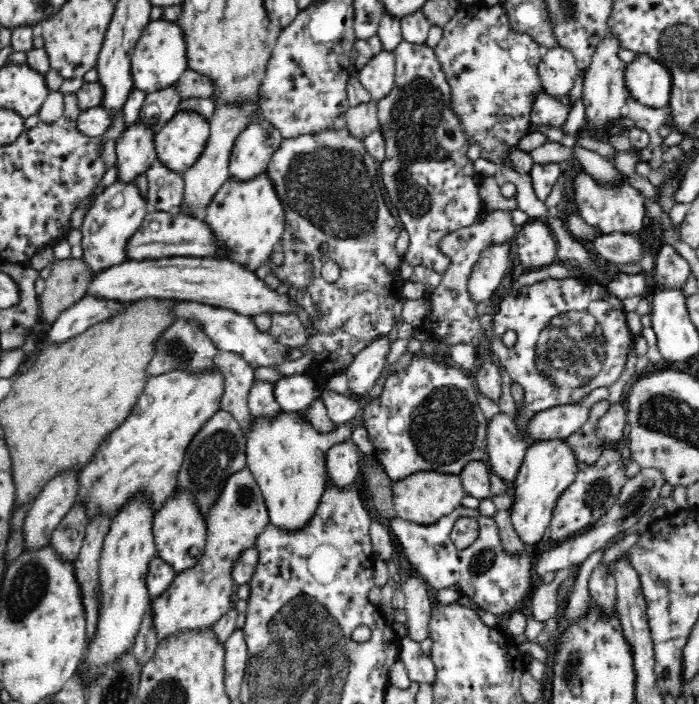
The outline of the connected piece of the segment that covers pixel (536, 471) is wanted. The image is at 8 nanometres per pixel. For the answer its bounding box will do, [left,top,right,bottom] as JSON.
[510,438,580,546]

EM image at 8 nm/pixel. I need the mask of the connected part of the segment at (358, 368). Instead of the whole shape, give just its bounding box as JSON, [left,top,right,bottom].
[345,334,392,396]

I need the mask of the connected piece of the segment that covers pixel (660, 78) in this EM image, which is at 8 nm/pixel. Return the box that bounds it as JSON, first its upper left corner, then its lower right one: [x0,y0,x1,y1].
[625,53,674,108]

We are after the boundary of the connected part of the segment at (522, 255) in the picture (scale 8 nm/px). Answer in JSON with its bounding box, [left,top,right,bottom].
[516,219,557,270]

